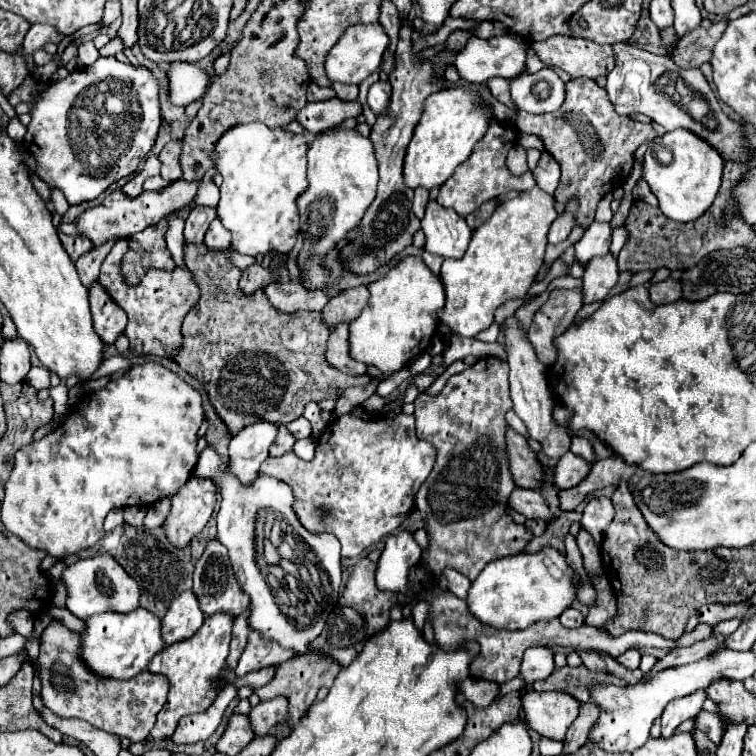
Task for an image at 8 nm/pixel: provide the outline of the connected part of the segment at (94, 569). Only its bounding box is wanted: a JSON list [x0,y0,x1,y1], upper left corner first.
[62,553,140,621]

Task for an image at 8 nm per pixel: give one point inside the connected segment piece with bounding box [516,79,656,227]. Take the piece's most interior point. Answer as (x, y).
(594, 146)

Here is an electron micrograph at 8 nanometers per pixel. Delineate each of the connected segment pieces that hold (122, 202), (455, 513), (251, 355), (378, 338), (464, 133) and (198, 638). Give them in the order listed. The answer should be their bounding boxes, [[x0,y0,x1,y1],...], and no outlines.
[[76,179,200,247],[414,357,532,581],[176,243,370,433],[350,257,446,375],[404,87,492,189],[148,613,234,741]]

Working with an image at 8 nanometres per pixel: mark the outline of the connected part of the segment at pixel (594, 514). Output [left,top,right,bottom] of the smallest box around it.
[580,497,614,545]

